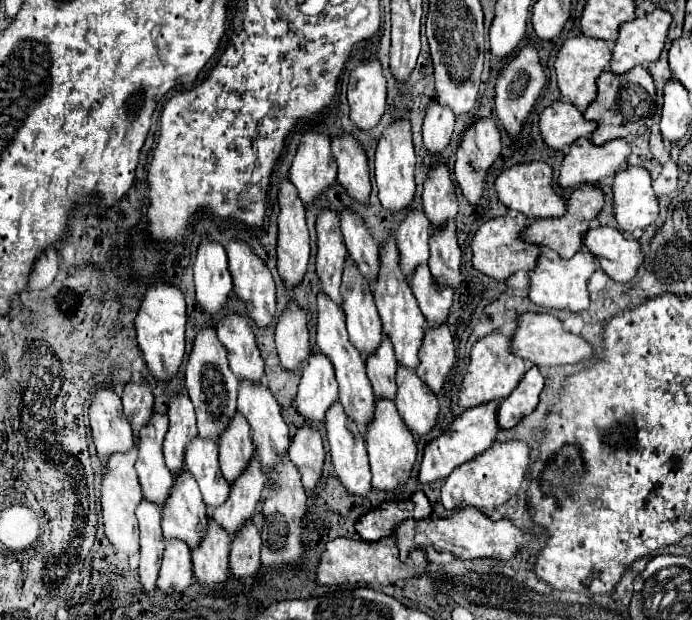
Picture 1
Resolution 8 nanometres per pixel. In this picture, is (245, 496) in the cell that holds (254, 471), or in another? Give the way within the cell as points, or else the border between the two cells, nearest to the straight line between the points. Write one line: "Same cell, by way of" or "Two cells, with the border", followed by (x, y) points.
Same cell, by way of (249, 483)

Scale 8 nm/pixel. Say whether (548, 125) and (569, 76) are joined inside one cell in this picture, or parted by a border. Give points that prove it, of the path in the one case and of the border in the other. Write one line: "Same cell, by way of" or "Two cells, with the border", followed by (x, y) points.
Two cells, with the border (561, 99), (565, 100), (566, 102), (572, 103), (581, 113), (583, 113)

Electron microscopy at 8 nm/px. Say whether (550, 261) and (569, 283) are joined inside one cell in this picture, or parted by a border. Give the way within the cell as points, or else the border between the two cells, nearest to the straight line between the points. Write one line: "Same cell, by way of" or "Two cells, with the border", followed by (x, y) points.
Same cell, by way of (557, 272)

